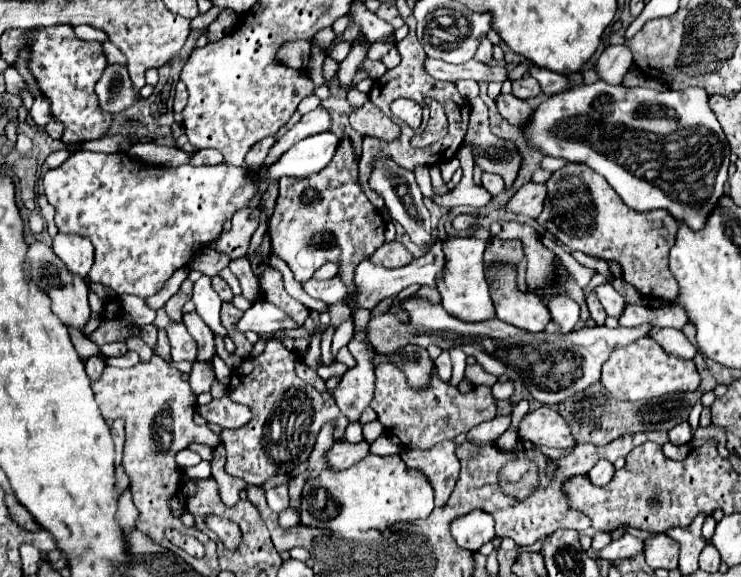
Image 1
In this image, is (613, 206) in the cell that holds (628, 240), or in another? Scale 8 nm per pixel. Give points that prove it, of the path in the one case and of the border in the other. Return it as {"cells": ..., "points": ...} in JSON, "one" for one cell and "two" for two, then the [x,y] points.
{"cells":"one","points":[[613,223]]}

